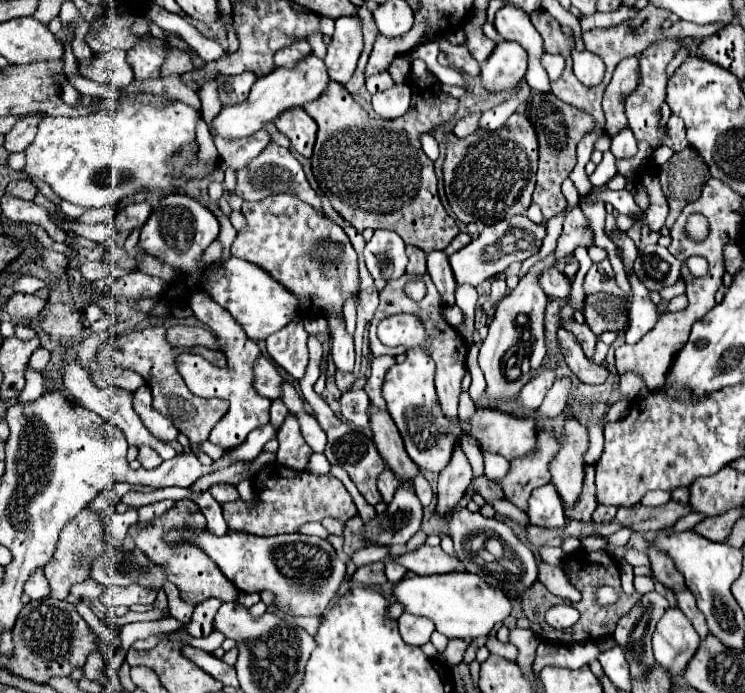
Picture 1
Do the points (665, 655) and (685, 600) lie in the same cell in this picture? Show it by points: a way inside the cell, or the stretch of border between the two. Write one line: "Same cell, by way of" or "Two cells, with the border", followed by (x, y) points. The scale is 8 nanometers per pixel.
Two cells, with the border (678, 606), (684, 612), (684, 615), (686, 615), (686, 617), (690, 619), (692, 625), (694, 626), (694, 629), (696, 629), (701, 639)

